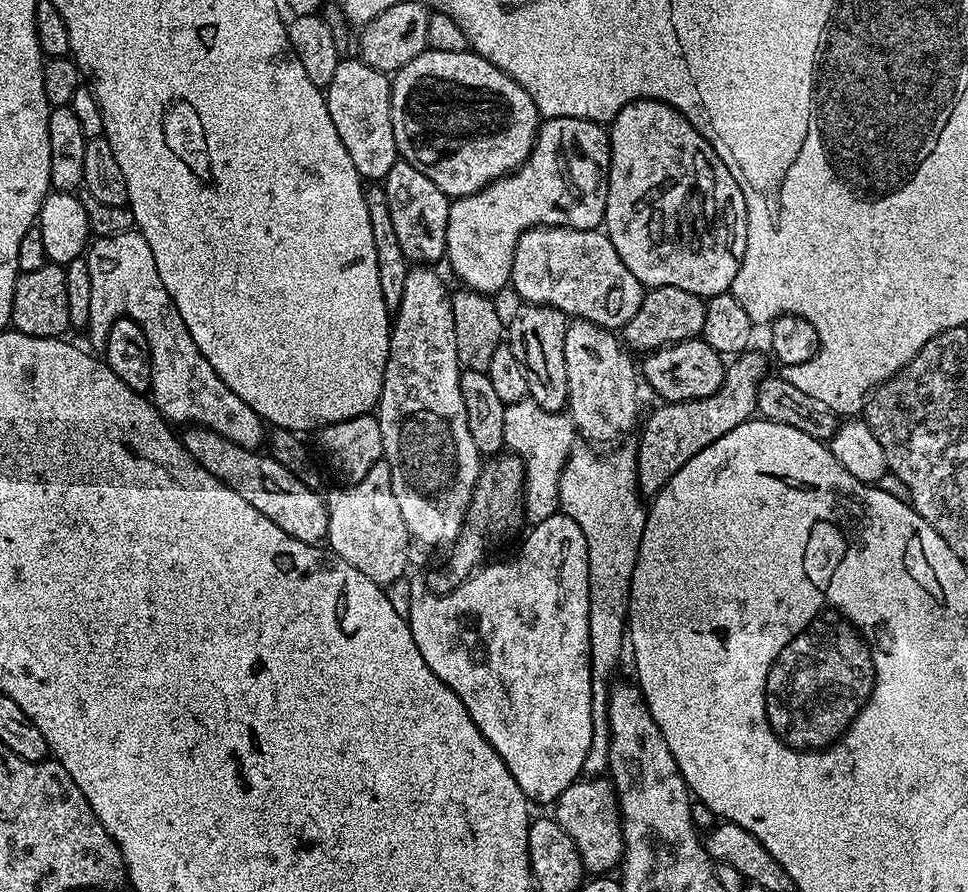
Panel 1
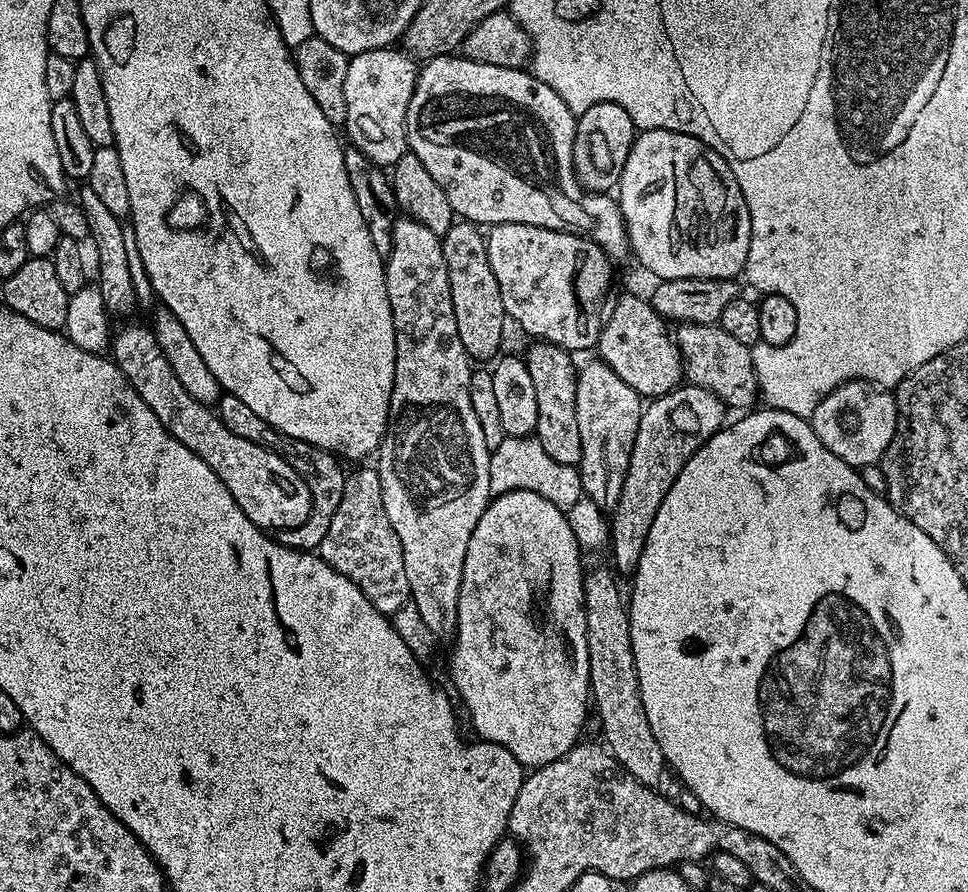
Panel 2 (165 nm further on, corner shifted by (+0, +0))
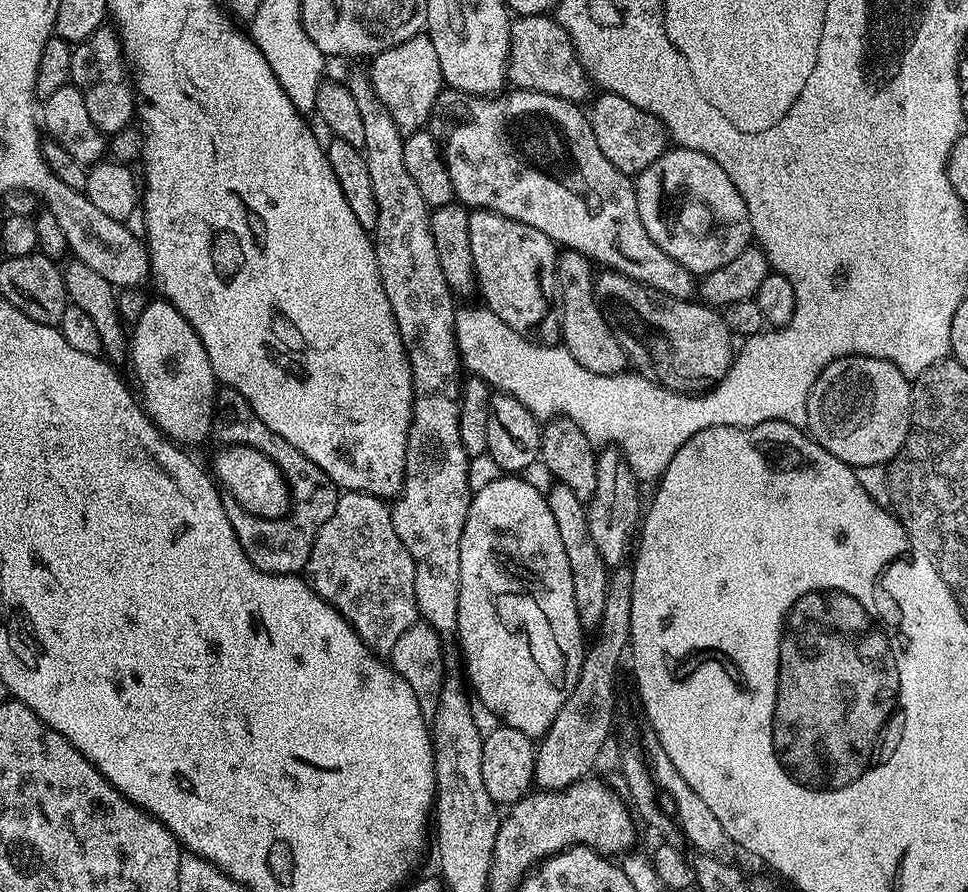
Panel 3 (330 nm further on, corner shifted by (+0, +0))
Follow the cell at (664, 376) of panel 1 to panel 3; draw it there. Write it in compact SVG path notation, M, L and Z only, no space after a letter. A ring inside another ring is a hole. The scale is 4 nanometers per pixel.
M564 250L556 262L556 288L560 292L560 336L562 346L578 366L586 366L596 374L618 374L625 371L626 357L618 338L604 319L594 295L593 261L580 252Z

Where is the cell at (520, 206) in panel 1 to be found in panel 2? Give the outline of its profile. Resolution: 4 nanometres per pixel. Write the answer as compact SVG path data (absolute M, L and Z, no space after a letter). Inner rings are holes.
M614 102L590 106L590 110L578 117L574 138L574 170L581 184L590 192L611 193L620 183L626 158L630 158L632 143L637 135L638 129L634 126L630 114L622 110L622 106Z

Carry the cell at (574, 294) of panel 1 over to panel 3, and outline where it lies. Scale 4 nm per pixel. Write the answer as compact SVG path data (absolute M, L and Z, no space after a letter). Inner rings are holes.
M476 210L470 215L470 251L474 254L478 296L490 311L498 314L506 326L523 333L543 322L548 312L548 292L544 288L556 288L556 241L514 218Z

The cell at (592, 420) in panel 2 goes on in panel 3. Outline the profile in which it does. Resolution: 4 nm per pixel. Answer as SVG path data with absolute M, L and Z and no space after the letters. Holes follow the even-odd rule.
M604 450L597 455L598 486L592 499L587 501L590 535L598 546L598 554L602 554L602 562L610 570L615 570L629 559L634 548L634 537L642 520L642 504L640 508L640 488L635 474L624 461L624 457L616 450Z

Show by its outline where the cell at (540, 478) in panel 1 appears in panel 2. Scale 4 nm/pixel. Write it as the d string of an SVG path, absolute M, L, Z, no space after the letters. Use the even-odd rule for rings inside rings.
M535 436L505 437L498 450L490 454L490 458L490 494L493 497L514 490L528 490L540 494L565 514L573 508L575 502L583 499L579 469L575 465L554 461Z

